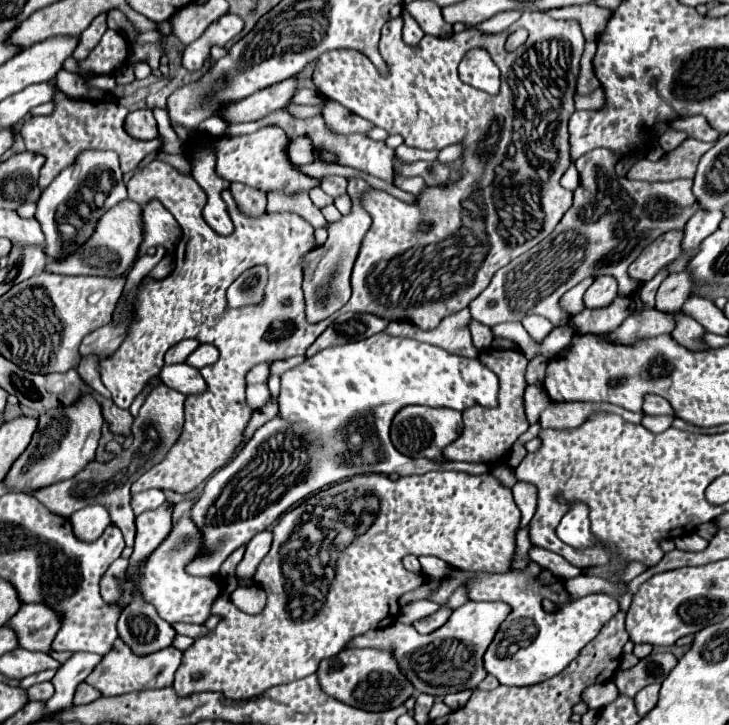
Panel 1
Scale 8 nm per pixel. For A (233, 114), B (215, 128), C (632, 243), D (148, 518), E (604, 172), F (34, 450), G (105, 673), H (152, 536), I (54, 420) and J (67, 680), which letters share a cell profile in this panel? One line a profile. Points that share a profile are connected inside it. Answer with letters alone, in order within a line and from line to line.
A
B
C E
D H
F I
G
J

